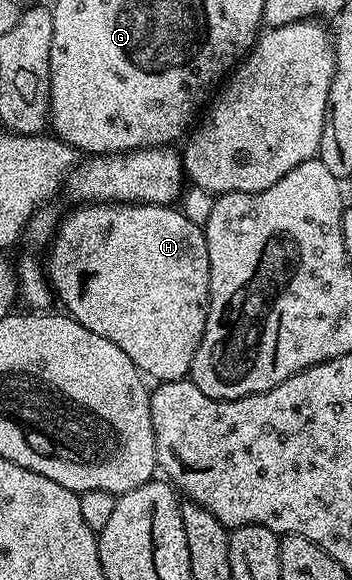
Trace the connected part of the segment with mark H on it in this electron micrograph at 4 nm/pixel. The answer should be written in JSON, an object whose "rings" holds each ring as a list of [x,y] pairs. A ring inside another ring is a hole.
{"rings":[[[85,203],[77,207],[74,213],[67,214],[62,221],[59,221],[53,235],[53,242],[49,245],[47,280],[56,300],[57,297],[61,300],[60,308],[83,327],[87,327],[87,331],[95,331],[95,335],[103,335],[103,339],[111,339],[111,343],[115,343],[115,347],[119,347],[123,355],[127,355],[127,359],[131,359],[131,363],[135,363],[135,367],[140,369],[146,378],[154,377],[154,382],[157,383],[188,378],[193,368],[195,351],[203,339],[205,320],[209,310],[209,256],[207,255],[204,228],[191,223],[191,219],[180,208],[168,205]]]}

